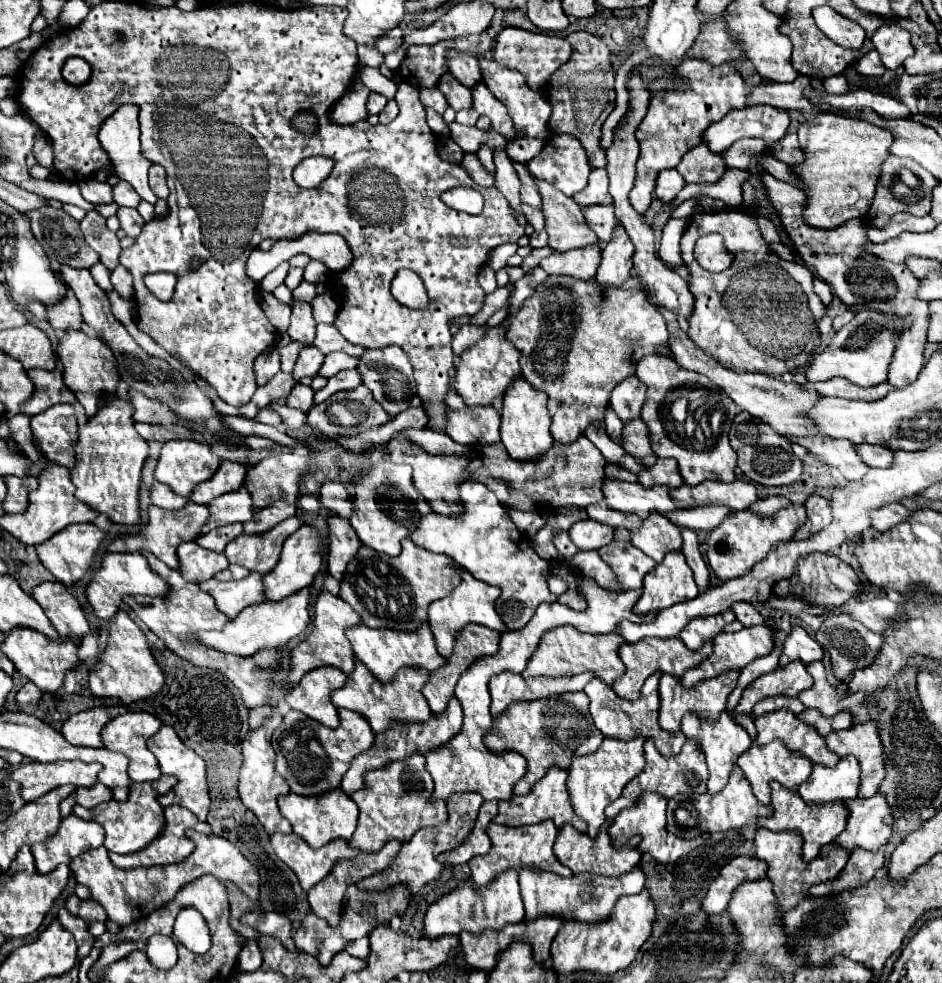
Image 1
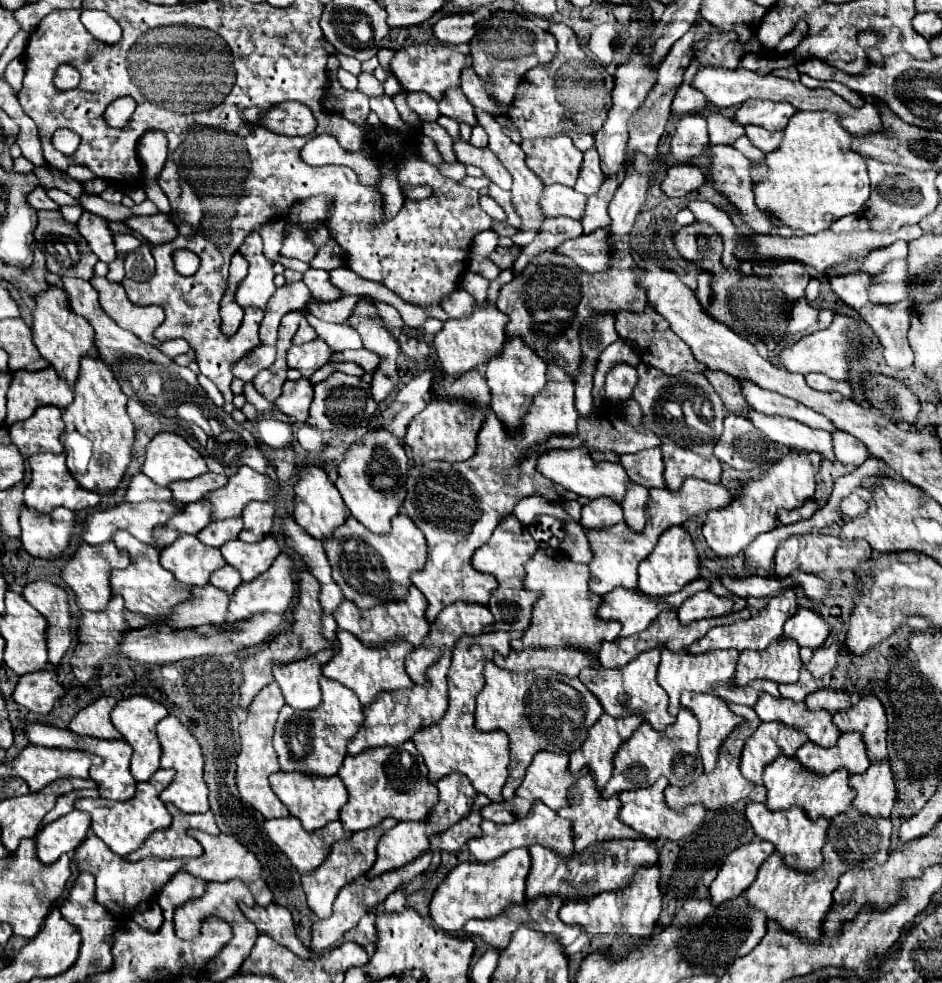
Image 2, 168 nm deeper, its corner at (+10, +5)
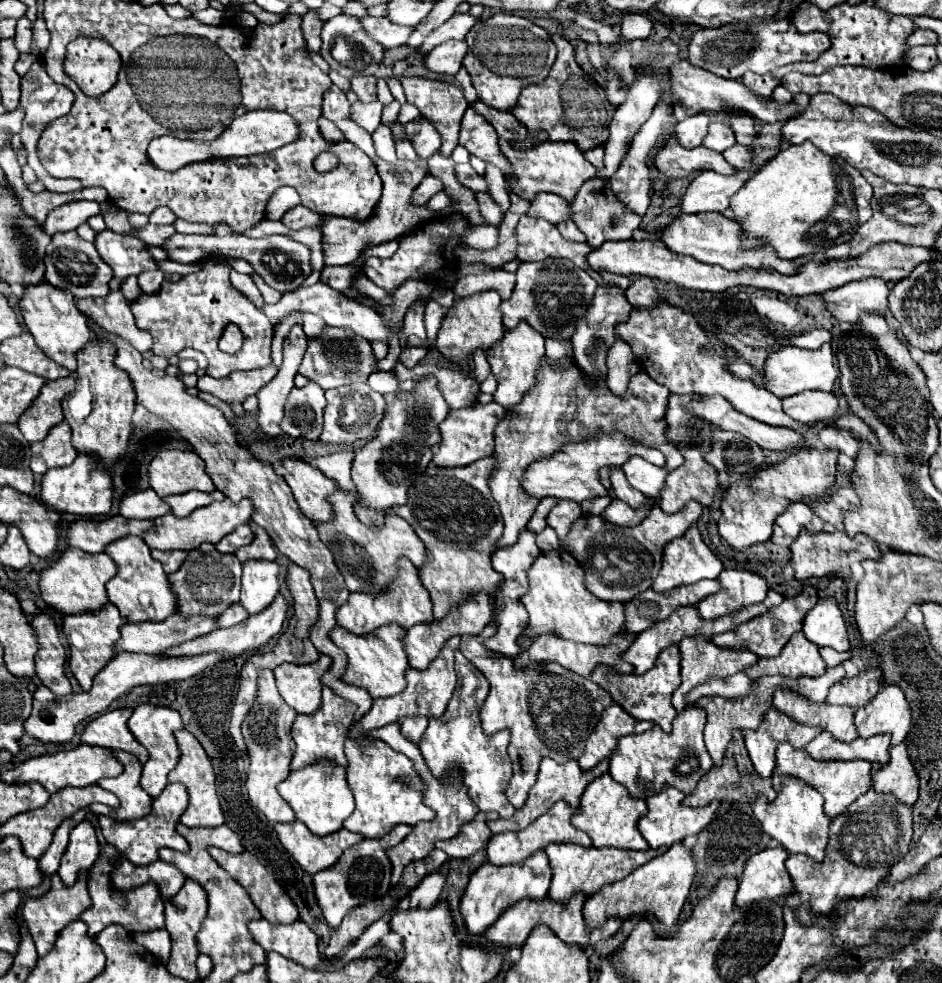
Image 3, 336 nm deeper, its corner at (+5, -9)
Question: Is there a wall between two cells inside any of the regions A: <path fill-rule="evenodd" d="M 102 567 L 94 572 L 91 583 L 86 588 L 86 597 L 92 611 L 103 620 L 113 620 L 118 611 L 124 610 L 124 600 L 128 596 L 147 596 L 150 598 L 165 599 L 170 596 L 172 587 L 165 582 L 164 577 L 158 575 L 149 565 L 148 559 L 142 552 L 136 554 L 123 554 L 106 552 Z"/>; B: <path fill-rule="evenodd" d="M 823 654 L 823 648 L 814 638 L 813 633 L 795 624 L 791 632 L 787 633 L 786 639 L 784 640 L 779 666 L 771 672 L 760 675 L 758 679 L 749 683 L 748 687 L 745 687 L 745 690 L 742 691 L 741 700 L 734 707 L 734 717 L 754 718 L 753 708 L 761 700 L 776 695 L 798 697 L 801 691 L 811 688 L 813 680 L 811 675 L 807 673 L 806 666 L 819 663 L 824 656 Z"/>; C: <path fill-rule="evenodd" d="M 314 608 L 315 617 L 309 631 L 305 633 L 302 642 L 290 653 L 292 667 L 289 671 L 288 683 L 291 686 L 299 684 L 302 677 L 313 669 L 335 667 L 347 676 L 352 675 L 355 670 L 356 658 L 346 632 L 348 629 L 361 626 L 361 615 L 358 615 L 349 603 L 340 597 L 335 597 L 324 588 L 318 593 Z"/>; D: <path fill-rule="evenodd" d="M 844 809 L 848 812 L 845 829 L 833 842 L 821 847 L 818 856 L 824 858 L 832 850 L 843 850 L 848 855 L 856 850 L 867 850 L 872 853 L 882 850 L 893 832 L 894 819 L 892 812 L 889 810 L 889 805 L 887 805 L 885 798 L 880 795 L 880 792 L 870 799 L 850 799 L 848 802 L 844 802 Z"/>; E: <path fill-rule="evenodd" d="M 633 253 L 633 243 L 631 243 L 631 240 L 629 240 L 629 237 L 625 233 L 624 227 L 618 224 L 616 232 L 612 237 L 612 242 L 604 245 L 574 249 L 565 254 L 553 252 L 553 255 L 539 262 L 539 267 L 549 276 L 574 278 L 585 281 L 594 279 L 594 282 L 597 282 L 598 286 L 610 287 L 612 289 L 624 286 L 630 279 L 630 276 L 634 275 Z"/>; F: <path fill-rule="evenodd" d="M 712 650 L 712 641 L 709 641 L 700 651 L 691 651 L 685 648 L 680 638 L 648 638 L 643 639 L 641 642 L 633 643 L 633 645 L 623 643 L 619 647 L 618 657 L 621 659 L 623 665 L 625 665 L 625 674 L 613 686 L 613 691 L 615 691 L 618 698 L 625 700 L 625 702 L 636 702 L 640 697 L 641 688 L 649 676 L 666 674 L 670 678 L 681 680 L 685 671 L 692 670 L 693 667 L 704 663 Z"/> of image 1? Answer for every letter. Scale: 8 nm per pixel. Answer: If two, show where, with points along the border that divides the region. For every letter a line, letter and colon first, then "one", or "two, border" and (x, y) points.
A: one
B: two, border (779, 665), (781, 666), (796, 660), (805, 666)
C: one
D: one
E: two, border (602, 245), (599, 264), (593, 276), (594, 278)
F: one

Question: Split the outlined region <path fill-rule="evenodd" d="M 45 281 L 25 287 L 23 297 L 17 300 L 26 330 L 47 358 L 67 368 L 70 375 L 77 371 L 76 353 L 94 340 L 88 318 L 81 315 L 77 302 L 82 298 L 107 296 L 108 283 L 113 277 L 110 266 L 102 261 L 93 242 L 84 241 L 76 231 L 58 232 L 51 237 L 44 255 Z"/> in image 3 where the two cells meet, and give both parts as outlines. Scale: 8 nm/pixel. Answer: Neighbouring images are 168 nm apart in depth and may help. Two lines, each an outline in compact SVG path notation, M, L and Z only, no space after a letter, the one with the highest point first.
M76 231L58 232L51 237L51 242L47 246L47 251L44 255L45 264L45 282L49 282L52 287L62 289L64 291L70 291L76 301L80 301L82 298L102 297L107 296L110 292L108 283L111 283L113 277L110 266L102 261L99 253L97 252L93 242L84 241L83 238L78 236Z
M42 281L36 286L25 287L23 297L17 300L26 330L32 334L34 341L47 358L55 364L67 368L70 375L77 371L76 353L83 350L94 340L93 330L88 325L88 318L81 315L76 299L70 291L52 287L49 282Z

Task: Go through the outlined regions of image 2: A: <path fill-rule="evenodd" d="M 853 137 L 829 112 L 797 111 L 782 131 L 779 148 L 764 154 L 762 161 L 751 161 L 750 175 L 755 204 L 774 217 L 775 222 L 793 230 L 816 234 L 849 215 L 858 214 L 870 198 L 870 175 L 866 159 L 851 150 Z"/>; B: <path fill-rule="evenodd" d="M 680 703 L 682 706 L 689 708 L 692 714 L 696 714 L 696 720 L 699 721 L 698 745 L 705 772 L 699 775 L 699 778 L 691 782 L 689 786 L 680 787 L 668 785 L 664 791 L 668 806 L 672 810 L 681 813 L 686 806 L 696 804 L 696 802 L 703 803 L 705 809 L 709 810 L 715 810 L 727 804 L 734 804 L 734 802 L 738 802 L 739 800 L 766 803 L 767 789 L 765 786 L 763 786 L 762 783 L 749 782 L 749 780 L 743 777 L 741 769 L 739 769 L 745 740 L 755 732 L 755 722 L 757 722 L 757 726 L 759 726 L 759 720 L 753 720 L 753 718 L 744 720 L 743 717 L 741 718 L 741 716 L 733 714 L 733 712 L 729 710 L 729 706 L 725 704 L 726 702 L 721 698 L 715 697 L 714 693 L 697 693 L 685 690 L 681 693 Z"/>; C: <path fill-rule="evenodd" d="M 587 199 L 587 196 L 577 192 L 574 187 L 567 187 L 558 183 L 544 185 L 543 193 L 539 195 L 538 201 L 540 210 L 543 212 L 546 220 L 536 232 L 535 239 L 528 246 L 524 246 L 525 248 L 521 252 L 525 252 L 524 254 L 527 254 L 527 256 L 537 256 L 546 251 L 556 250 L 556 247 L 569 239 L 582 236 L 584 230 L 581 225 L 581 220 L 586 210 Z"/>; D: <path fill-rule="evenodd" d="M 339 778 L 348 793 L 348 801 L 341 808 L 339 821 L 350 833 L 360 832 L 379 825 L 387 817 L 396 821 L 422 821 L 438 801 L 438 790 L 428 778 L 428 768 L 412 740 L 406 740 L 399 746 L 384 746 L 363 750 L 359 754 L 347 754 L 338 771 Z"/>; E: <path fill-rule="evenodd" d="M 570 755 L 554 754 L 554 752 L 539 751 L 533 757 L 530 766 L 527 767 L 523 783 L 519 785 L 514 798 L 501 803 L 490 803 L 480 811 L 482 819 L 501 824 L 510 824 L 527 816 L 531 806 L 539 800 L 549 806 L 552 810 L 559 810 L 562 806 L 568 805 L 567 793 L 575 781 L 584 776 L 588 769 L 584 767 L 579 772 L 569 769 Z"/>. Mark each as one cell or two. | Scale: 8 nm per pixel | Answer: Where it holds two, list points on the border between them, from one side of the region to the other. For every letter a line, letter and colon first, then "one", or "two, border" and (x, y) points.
A: one
B: two, border (744, 720), (722, 740), (718, 747), (714, 767), (705, 772)
C: two, border (546, 218), (565, 215), (580, 221)
D: one
E: one

